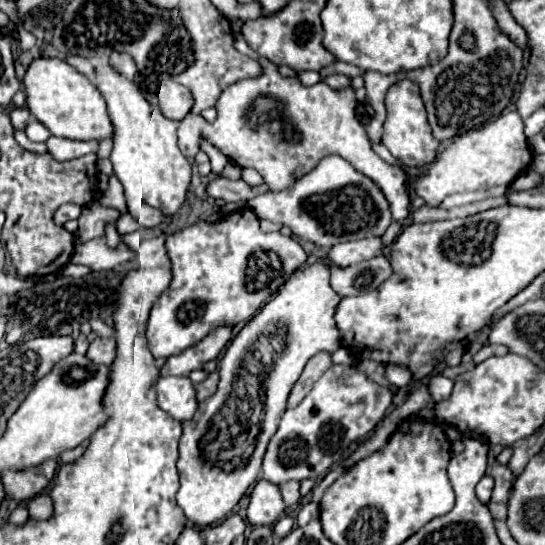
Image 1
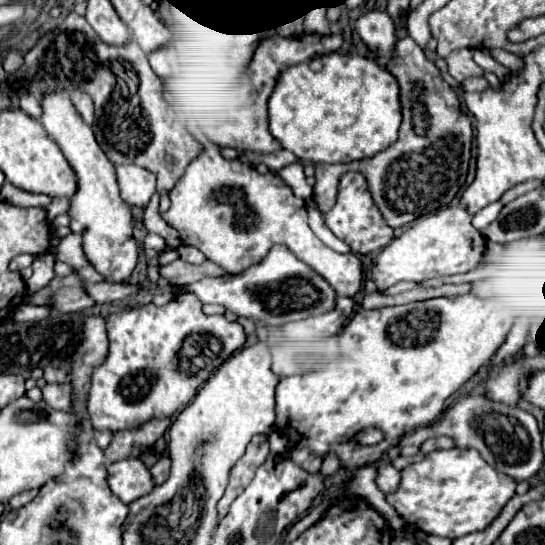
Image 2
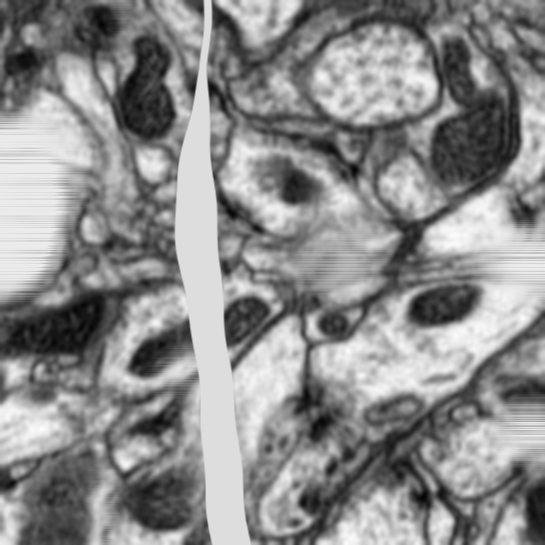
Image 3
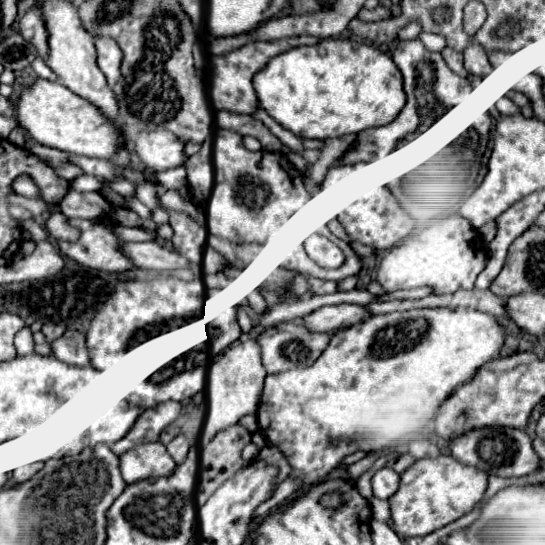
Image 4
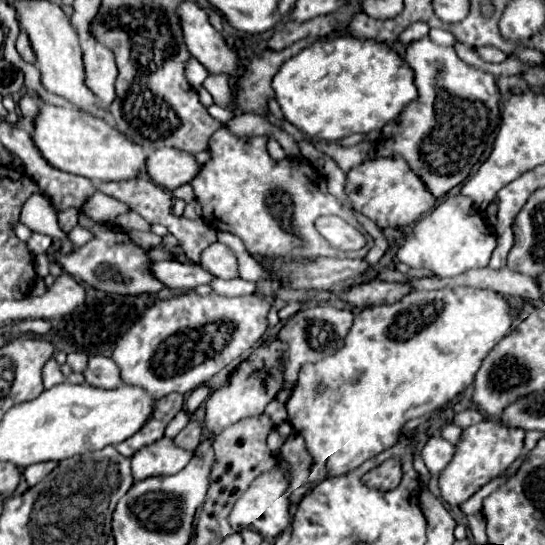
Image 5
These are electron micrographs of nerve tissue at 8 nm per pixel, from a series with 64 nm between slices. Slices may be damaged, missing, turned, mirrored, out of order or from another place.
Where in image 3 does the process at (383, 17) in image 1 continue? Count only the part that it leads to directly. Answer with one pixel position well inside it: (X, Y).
(378, 72)

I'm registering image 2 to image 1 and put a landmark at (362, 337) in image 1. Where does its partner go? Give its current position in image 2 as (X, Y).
(303, 419)

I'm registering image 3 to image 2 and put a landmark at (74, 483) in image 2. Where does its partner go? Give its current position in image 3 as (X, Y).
(74, 457)

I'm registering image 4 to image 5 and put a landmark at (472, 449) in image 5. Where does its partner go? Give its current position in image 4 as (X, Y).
(428, 486)

